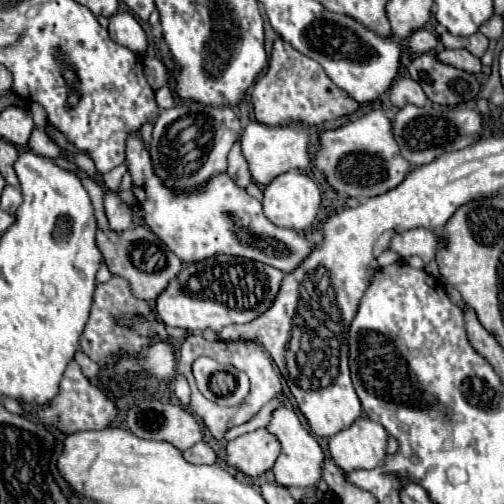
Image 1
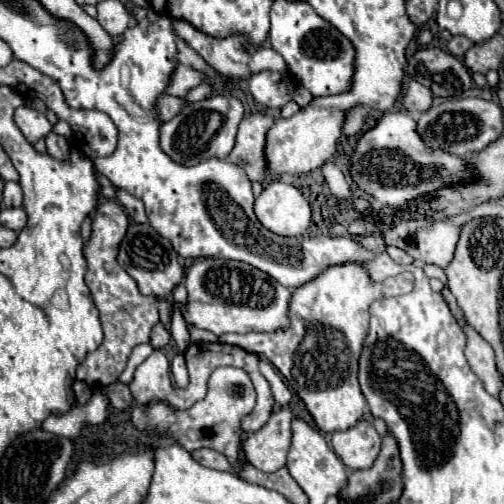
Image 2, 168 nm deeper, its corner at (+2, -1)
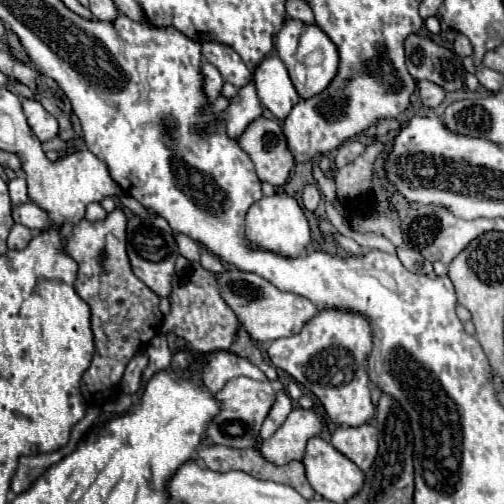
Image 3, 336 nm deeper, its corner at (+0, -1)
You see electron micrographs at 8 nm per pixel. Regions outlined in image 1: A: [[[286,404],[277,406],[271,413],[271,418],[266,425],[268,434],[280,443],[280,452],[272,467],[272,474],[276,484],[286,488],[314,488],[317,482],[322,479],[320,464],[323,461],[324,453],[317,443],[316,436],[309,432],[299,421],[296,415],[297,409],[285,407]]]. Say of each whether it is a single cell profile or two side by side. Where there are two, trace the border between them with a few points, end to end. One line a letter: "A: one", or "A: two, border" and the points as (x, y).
A: one

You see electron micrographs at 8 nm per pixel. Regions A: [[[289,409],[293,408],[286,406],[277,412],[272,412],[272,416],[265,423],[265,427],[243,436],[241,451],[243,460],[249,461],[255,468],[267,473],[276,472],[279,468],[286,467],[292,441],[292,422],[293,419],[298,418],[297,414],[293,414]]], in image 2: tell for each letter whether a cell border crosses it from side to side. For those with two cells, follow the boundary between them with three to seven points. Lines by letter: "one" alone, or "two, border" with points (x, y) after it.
A: one

